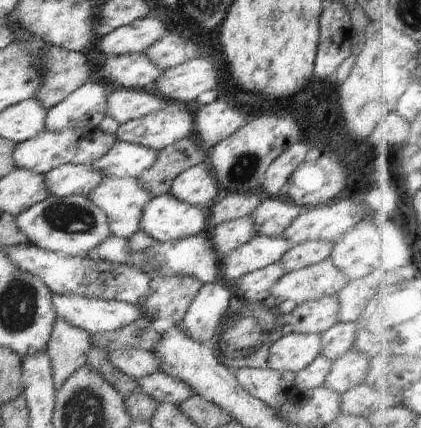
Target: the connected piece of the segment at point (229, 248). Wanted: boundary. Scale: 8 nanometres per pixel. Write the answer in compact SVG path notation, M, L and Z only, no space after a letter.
M251 216L242 217L216 226L212 232L211 241L216 254L222 257L252 240L256 235L257 230Z

